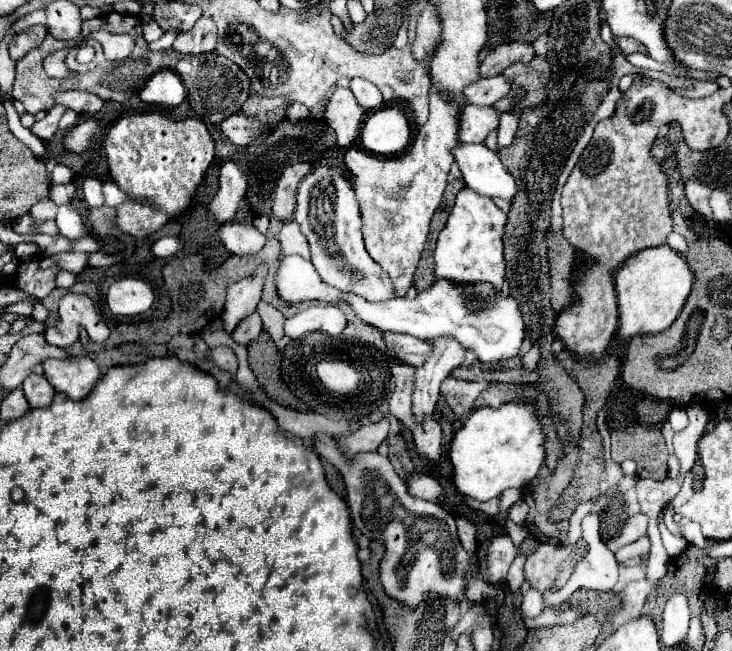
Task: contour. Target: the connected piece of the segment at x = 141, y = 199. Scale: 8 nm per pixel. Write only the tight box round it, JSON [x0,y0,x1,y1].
[105,114,215,238]

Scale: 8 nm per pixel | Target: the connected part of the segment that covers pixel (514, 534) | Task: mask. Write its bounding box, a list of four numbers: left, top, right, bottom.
[506,518,529,546]

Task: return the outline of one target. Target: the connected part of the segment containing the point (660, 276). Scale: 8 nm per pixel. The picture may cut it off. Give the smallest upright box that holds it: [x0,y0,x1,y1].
[615,246,693,338]

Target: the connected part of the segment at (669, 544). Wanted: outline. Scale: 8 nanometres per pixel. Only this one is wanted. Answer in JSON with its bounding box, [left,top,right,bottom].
[658,521,687,559]

